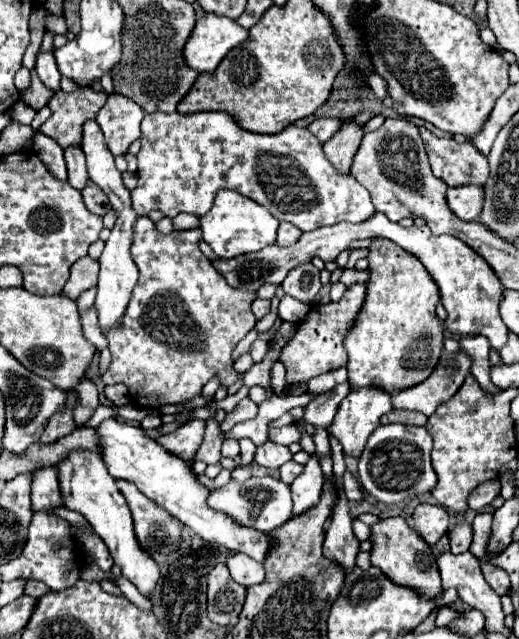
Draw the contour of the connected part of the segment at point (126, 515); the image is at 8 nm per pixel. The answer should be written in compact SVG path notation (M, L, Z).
M87 450L71 452L65 460L57 464L57 468L59 468L59 486L61 486L63 504L71 510L77 510L89 520L93 530L107 544L115 564L121 568L121 574L129 582L133 582L145 598L151 598L151 592L155 590L155 584L161 576L159 566L153 560L153 556L135 540L135 528L131 524L131 510L127 508L123 494L117 490L115 478L107 472L101 454L87 452Z

